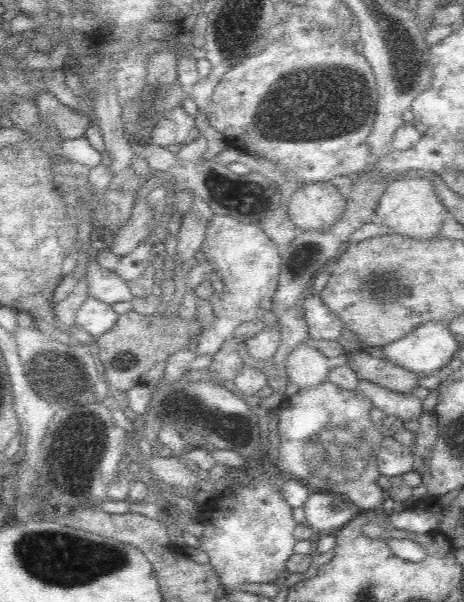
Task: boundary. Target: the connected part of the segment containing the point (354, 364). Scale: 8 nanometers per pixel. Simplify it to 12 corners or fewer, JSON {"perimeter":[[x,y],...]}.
{"perimeter":[[377,352],[349,356],[359,380],[397,394],[415,390],[421,376]]}

